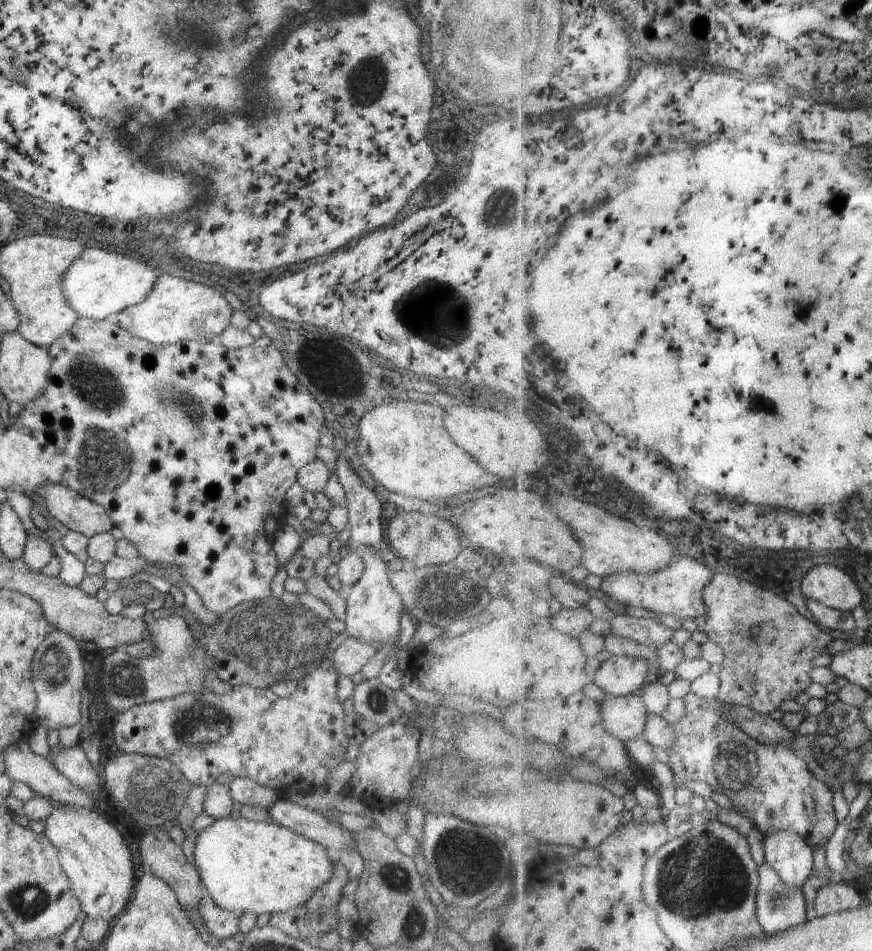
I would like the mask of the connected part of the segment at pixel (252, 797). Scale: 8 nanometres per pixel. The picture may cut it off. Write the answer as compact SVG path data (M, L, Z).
M233 778L229 784L234 802L270 810L276 804L278 791L264 788L247 778Z

